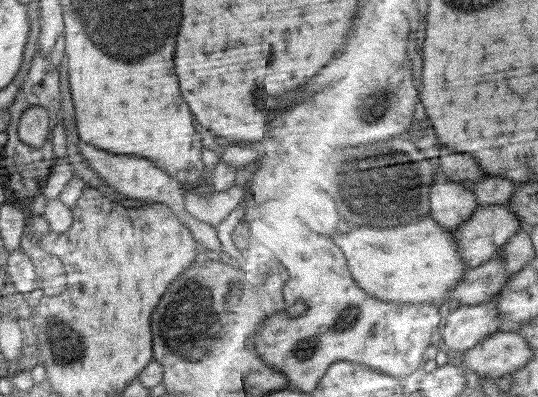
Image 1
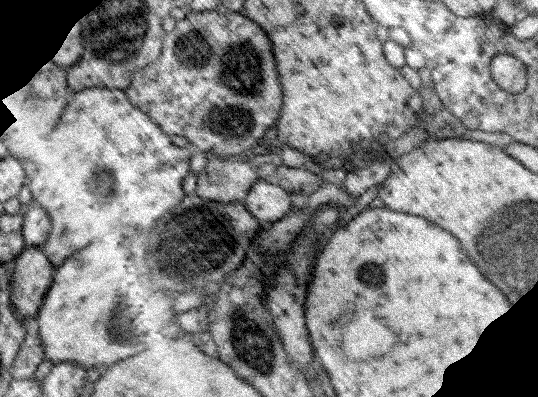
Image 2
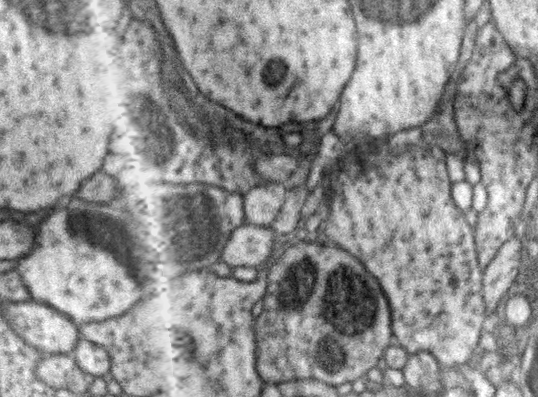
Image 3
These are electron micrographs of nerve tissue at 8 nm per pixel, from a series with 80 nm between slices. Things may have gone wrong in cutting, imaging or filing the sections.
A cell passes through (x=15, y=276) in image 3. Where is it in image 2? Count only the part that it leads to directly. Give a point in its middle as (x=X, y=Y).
(x=32, y=352)

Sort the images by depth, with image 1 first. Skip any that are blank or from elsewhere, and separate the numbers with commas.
1, 3, 2

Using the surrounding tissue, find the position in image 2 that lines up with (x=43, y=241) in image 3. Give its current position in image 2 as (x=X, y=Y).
(x=93, y=345)

